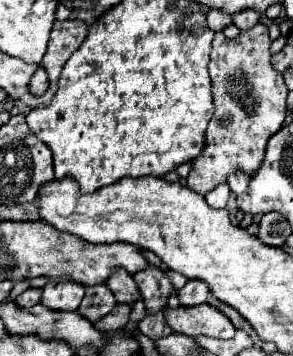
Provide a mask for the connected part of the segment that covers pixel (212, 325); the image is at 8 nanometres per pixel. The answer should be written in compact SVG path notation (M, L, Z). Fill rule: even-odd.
M202 304L202 306L194 306L194 308L166 308L164 310L166 322L172 328L172 332L180 332L186 336L210 336L210 338L234 338L236 328L232 326L232 322L218 312L214 306L210 304Z

